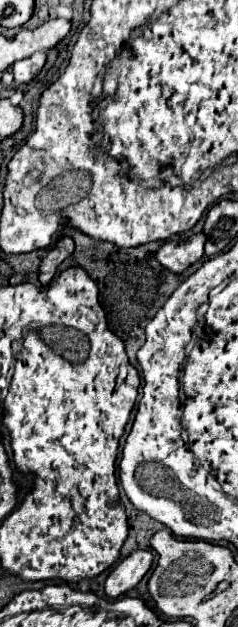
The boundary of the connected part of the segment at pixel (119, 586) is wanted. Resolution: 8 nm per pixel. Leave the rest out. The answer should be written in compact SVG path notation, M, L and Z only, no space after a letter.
M134 550L124 560L118 562L118 566L108 574L104 582L104 592L110 598L118 598L130 588L134 588L142 576L152 566L152 554L146 550Z

